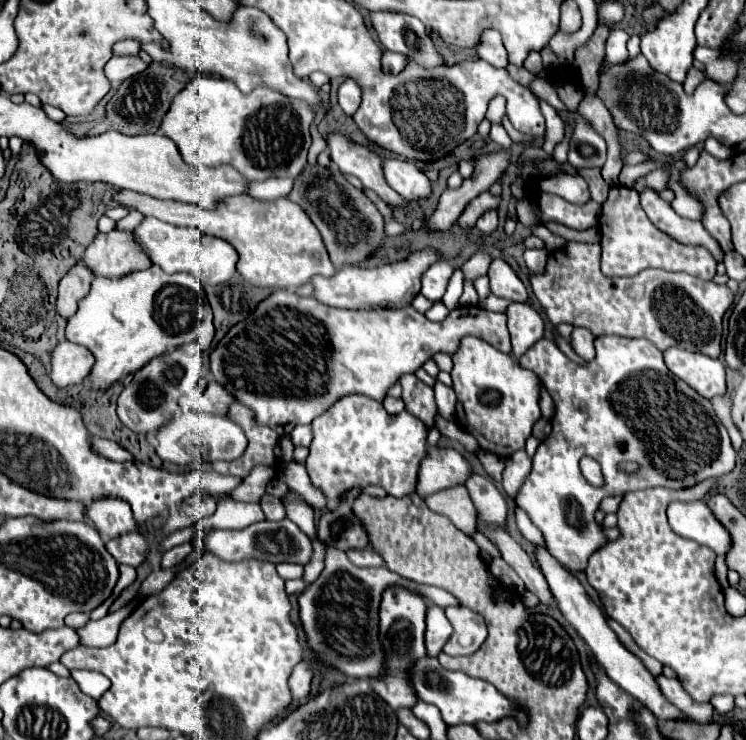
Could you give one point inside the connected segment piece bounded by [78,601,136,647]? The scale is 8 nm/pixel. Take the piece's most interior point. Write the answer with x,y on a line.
103,632

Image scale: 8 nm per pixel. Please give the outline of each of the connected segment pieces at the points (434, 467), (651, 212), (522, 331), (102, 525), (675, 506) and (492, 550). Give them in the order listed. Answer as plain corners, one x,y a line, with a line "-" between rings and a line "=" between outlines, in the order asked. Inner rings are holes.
430,447
418,471
418,495
426,497
442,489
464,485
470,473
474,473
472,465
456,449
=
646,189
640,195
640,205
646,211
648,219
666,235
670,235
672,239
676,239
682,245
700,245
706,247
712,257
716,261
722,261
724,251
718,245
718,241
704,229
704,225
700,221
692,221
692,219
684,219
680,217
668,201
660,199
656,191
=
514,303
506,311
512,335
512,357
518,361
536,341
544,337
544,321
536,309
526,303
=
120,499
94,501
88,509
88,517
94,521
94,527
104,539
116,539
136,531
132,509
126,501
=
704,501
670,503
668,521
678,535
710,547
716,555
725,555
728,552
730,535
722,527
722,523
714,517
714,513
710,513
=
476,532
472,538
481,550
490,553
493,558
501,557
499,550
482,533

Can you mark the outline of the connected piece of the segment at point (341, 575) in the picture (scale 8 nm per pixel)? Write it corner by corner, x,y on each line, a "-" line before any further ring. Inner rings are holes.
326,545
326,567
320,573
320,577
298,597
300,605
300,617
302,625
308,635
308,643
312,651
328,665
334,665
336,669
344,671
348,677
376,677
382,673
384,667
384,651
380,647
380,641
376,637
378,629
378,605
380,595
388,585
408,585
410,589
418,593
426,593
430,601
434,601
440,607
448,605
460,605
460,601
438,587
426,587
418,585
414,581
406,581
400,575
392,573
386,567
356,567
344,551

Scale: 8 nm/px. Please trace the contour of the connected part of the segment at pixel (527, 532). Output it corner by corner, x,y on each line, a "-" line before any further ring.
518,507
514,509
514,513
516,513
516,525
518,525
518,531
520,531
530,543
534,543
534,545
546,549
544,537
542,537
542,533
540,533
540,529
530,521
530,517
528,517
524,511
520,511

